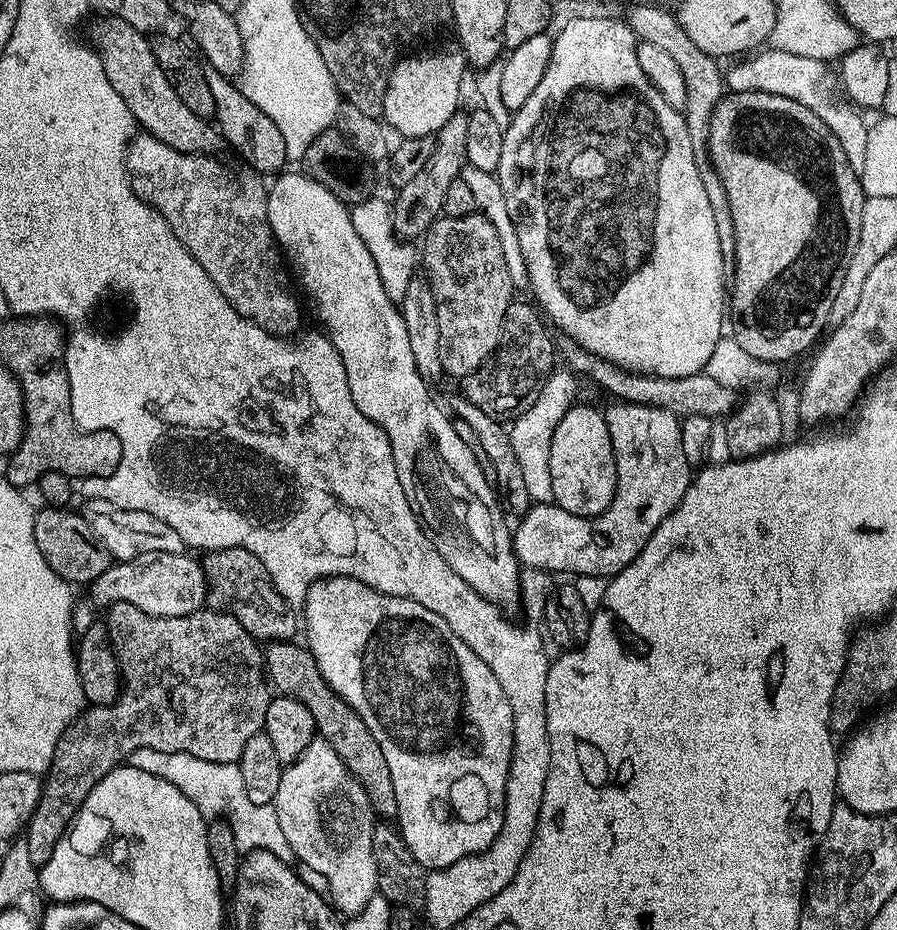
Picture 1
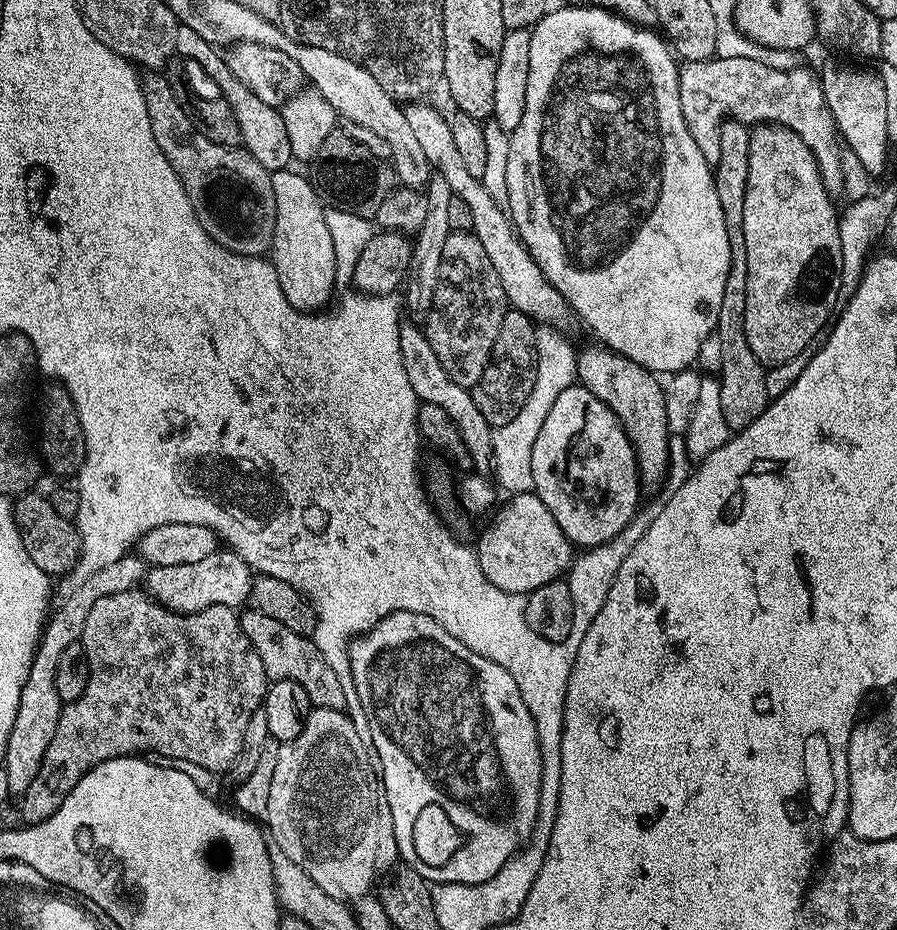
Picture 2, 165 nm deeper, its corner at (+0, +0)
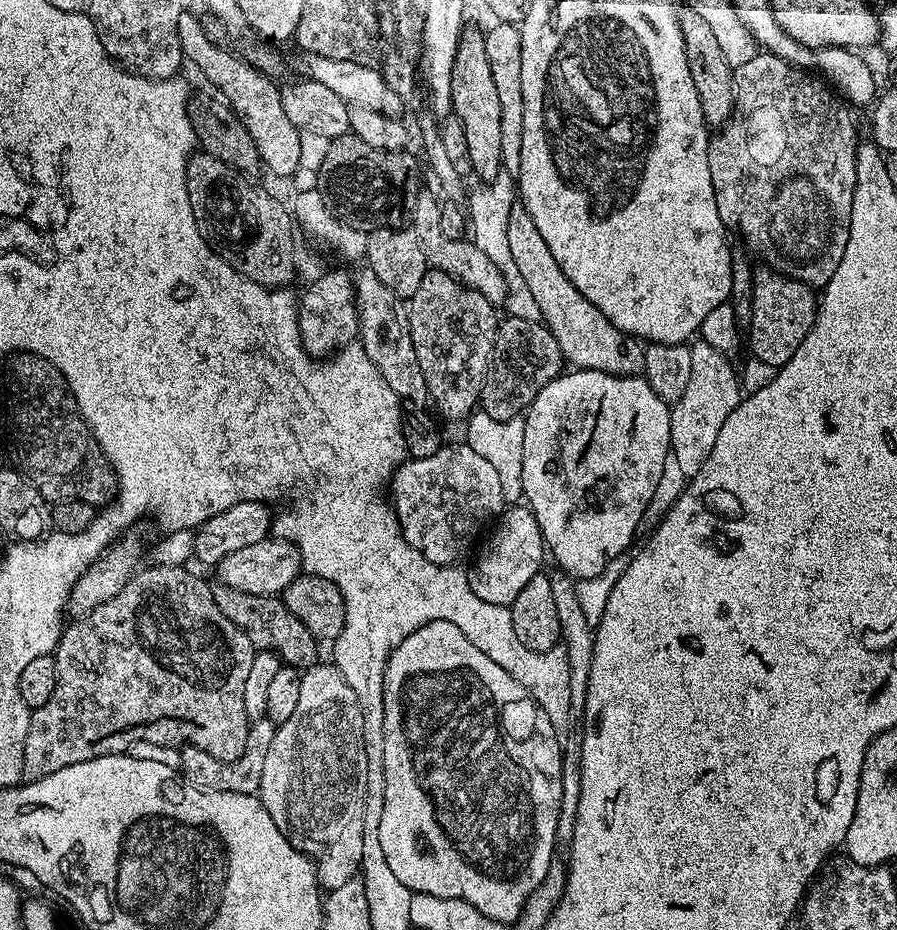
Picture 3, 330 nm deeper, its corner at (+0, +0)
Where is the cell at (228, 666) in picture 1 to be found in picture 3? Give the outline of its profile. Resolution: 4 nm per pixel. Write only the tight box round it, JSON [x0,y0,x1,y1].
[25,564,257,781]

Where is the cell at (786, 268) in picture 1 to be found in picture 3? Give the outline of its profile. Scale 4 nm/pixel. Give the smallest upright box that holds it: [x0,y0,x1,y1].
[746,266,817,369]

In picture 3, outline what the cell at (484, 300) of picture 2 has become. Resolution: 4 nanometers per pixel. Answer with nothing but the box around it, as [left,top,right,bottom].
[407,270,497,420]

